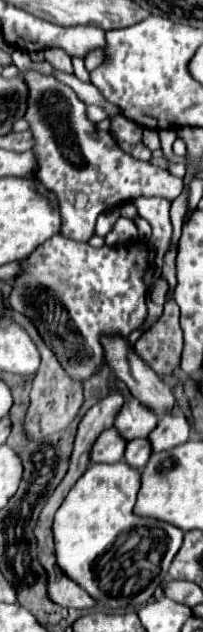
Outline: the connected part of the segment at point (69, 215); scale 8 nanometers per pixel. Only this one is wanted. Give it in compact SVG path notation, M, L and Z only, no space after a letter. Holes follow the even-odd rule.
M19 70L19 76L25 78L29 88L27 112L23 118L29 124L35 140L35 178L57 196L61 212L59 234L71 240L89 242L89 238L95 234L95 222L99 214L141 196L163 196L167 200L175 200L183 192L183 180L175 178L167 170L125 154L113 136L109 136L109 132L99 130L97 124L87 118L87 106L77 98L73 88L59 82L53 74L43 74L39 70ZM77 190L85 192L89 198L83 210L75 210L73 206Z

